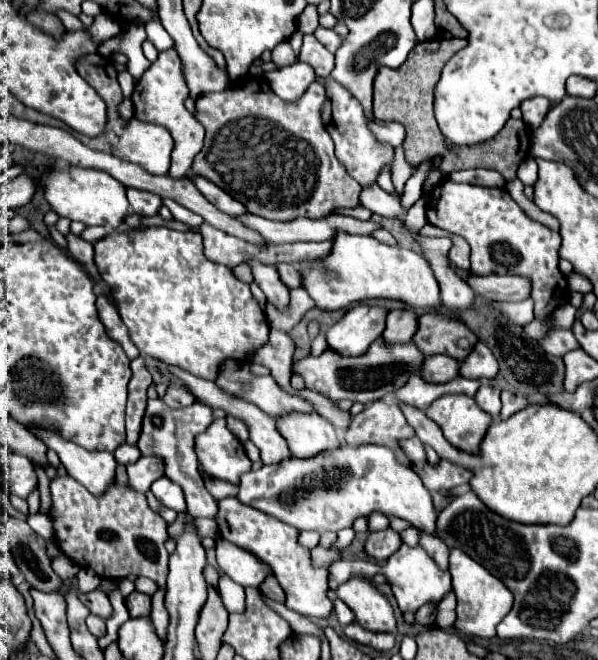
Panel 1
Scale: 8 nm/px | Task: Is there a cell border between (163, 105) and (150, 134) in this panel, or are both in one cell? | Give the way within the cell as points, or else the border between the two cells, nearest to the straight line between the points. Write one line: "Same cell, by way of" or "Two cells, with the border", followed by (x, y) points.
Two cells, with the border (134, 117), (137, 120), (146, 123), (162, 126), (171, 133), (171, 136), (174, 140), (174, 146), (173, 151), (170, 155), (169, 173)

